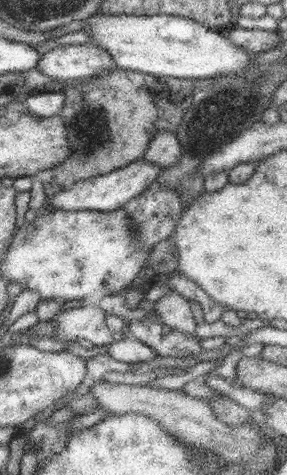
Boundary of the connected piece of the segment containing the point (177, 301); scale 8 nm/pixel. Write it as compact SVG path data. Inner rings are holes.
M172 290L158 299L154 305L154 311L170 329L182 330L183 334L197 337L194 334L197 323L189 301L182 294Z

